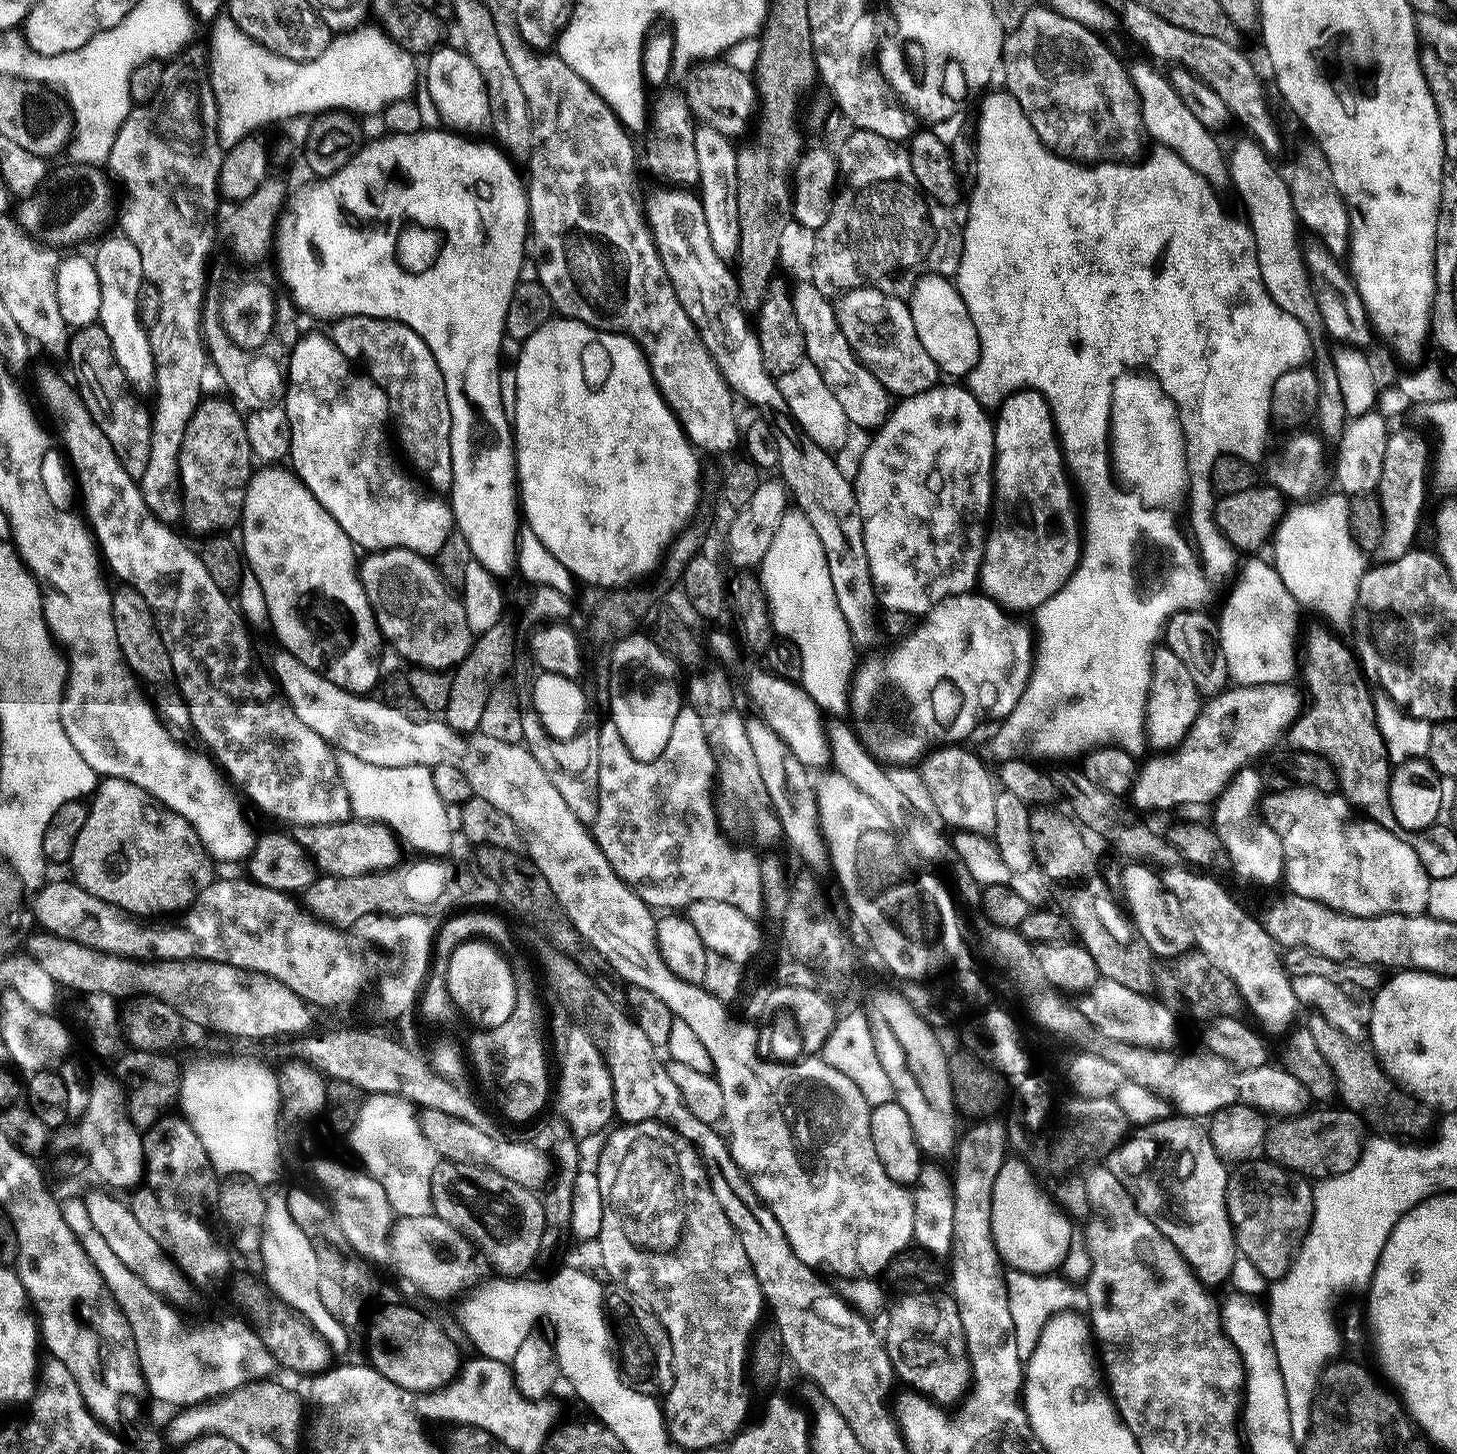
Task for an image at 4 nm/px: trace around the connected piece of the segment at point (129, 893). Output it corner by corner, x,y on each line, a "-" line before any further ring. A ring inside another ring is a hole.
113,776
97,783
90,803
92,805
88,808
88,817
77,830
76,841
72,844
71,875
74,883
86,890
86,894
94,894
94,898
133,917
160,916
163,912
183,913
191,909
201,890
214,879
214,861
202,846
194,826
190,826
186,818
165,808
146,790

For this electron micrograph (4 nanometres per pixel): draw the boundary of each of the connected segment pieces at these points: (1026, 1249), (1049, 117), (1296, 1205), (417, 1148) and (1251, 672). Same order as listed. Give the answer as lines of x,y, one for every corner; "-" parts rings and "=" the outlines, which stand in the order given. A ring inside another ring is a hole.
1006,1158
1002,1162
993,1186
992,1236
1009,1269
1033,1274
1059,1269
1074,1239
1071,1223
1068,1213
1048,1195
1025,1160
=
1034,6
1026,14
1026,18
1022,18
1022,22
1018,22
1015,30
1007,33
1004,37
1004,54
1002,57
1002,72
1004,68
1003,87
1018,102
1018,106
1026,114
1026,118
1030,118
1030,126
1034,126
1040,141
1050,151
1055,152
1057,156
1064,156
1068,160
1077,162
1124,162
1129,158
1135,157
1132,155
1140,148
1140,136
1142,137
1140,109
1125,68
1123,70
1111,50
1102,44
1096,35
1095,31
1092,31
1079,20
1072,20
1068,16
1062,15
1061,12
1055,12
1053,8
1047,6
1041,6
1041,8
1040,6
=
1261,1158
1239,1165
1229,1175
1226,1202
1239,1255
1252,1263
1264,1281
1282,1279
1312,1226
1313,1185
1300,1173
=
378,1093
369,1095
361,1103
360,1117
353,1126
350,1139
356,1156
361,1160
363,1171
372,1176
381,1184
389,1199
393,1213
397,1217
426,1216
432,1212
432,1191
430,1182
434,1178
434,1170
438,1163
436,1152
431,1148
430,1142
423,1136
420,1122
413,1105
407,1099
390,1093
=
1279,575
1276,584
1268,584
1268,588
1260,584
1260,596
1268,596
1268,600
1248,596
1248,592
1240,588
1240,581
1234,578
1220,608
1220,616
1216,618
1216,638
1227,664
1229,679
1235,685
1262,685
1287,679
1284,662
1284,643
1288,640
1286,628
1294,622
1298,603

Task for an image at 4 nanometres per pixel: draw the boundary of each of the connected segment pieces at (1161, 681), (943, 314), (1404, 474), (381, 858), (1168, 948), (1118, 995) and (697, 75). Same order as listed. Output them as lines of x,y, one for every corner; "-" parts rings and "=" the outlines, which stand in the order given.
1165,646
1153,647
1150,652
1150,675
1148,678
1148,701
1144,707
1144,730
1146,740
1156,750
1171,750
1182,743
1196,715
1202,707
1202,693
1181,659
=
934,272
927,273
912,286
908,305
918,340
934,359
937,369
950,378
962,378
970,373
980,357
980,339
955,285
=
1396,430
1386,442
1386,458
1382,462
1382,478
1378,495
1384,514
1383,539
1378,556
1381,561
1397,560
1413,549
1424,506
1424,467
1428,464
1428,444
1412,432
=
350,818
342,824
306,824
295,829
294,837
310,857
311,863
321,873
330,876
361,876
367,872
383,872
384,869
393,867
398,860
397,837
385,825
373,824
367,820
=
1128,864
1124,868
1124,896
1128,899
1131,923
1137,937
1145,940
1153,957
1175,958
1184,955
1193,947
1192,923
1188,920
1178,898
1144,864
=
1097,979
1079,999
1079,1015
1083,1019
1085,1016
1094,1027
1101,1028
1109,1036
1109,1041
1156,1050
1168,1046
1160,1044
1168,1044
1176,1036
1176,1020
1166,1005
1152,1000
1151,995
1136,993
1118,982
=
700,62
691,71
688,80
686,107
701,125
712,127
729,138
740,136
748,128
752,115
758,112
758,93
749,74
732,69
727,62

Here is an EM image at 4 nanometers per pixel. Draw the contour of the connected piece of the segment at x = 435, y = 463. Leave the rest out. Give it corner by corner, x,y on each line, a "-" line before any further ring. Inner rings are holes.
341,316
333,319
332,345
349,362
361,360
363,371
381,388
388,400
390,424
396,427
396,440
412,463
411,471
421,476
436,494
452,490
452,419
446,382
430,346
406,325
377,316

